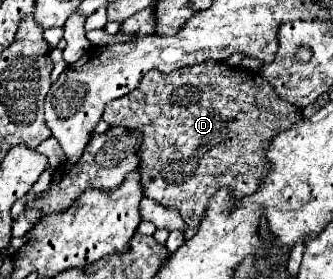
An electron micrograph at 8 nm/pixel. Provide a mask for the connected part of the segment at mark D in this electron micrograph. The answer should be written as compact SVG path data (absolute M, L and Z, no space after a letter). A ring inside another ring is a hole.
M203 61L171 73L151 71L143 77L135 91L111 101L103 113L103 121L107 121L111 127L133 129L143 135L139 149L143 195L181 213L187 225L185 239L191 239L197 233L201 217L215 191L228 189L235 199L241 199L258 189L269 169L265 153L271 139L301 119L301 109L279 99L275 89L271 89L271 83L259 73L241 67L227 67L219 61Z

